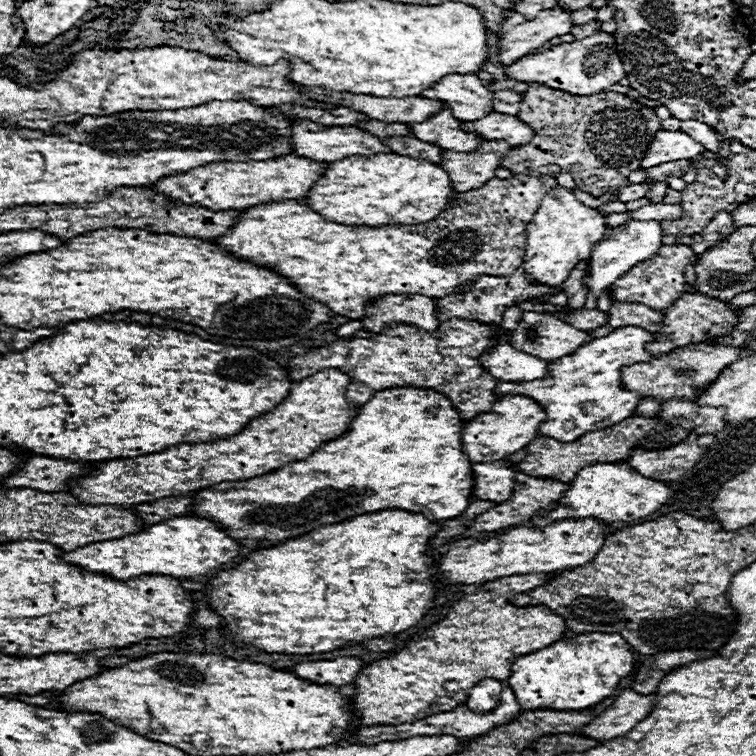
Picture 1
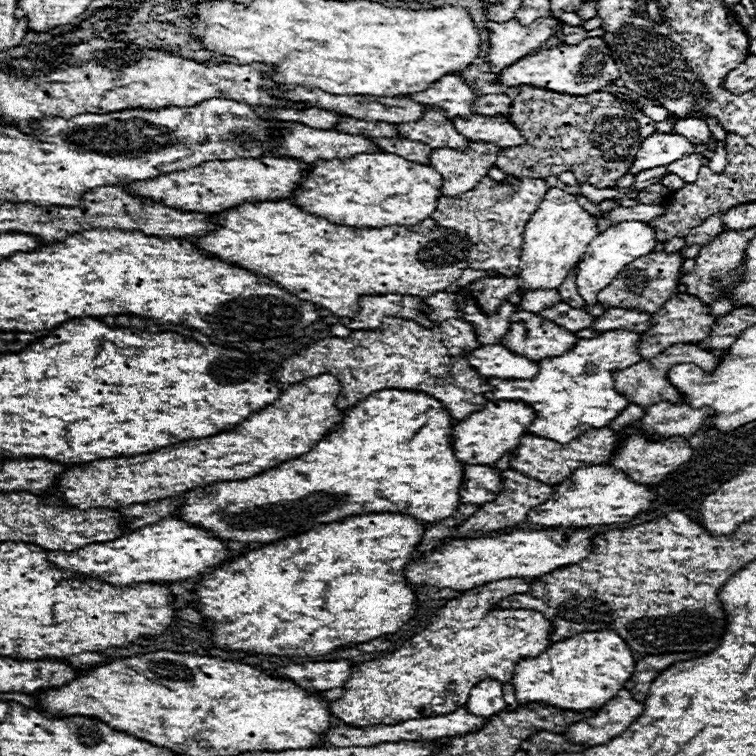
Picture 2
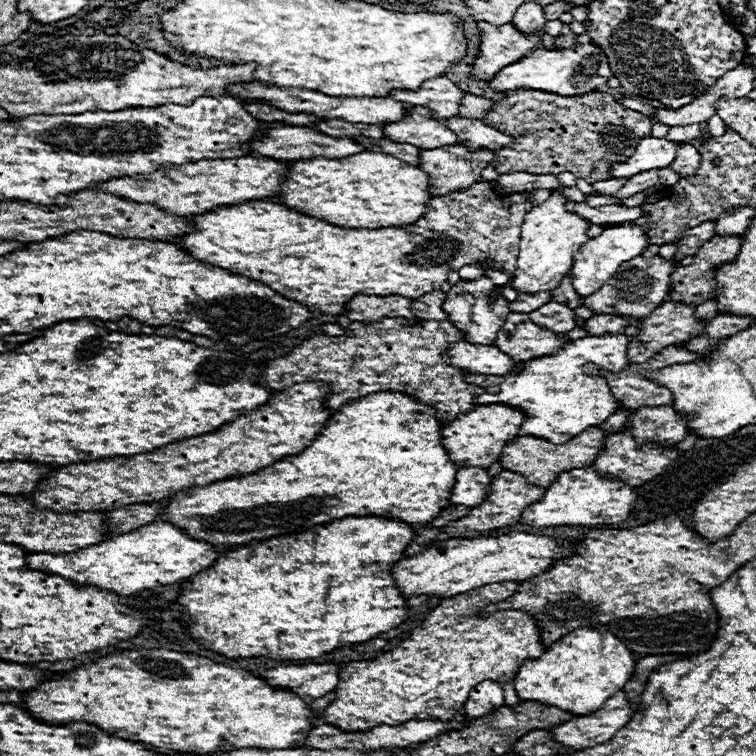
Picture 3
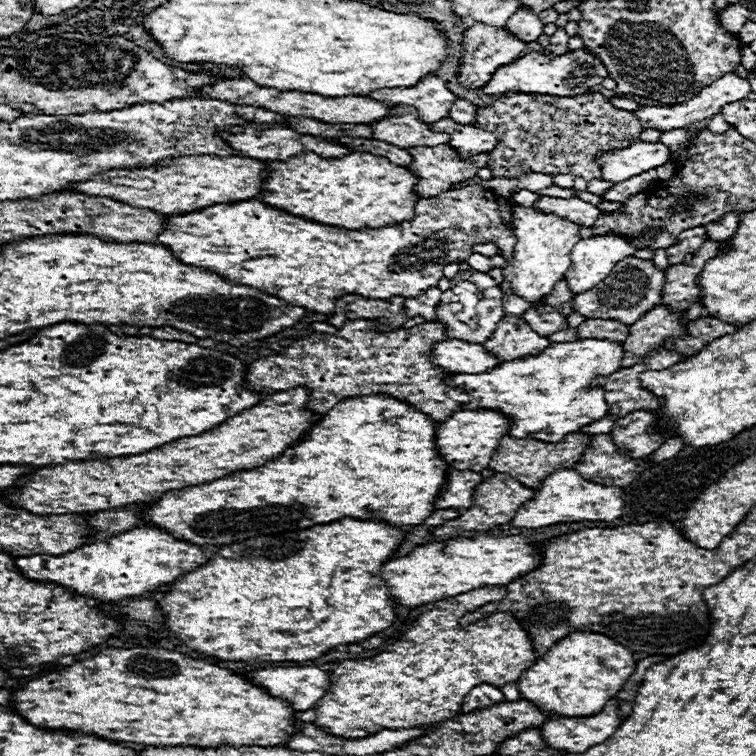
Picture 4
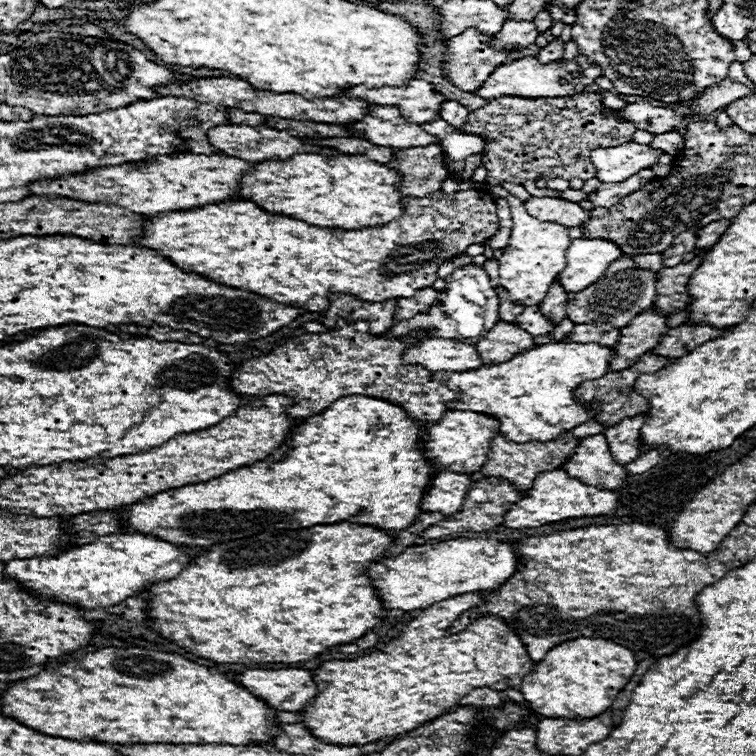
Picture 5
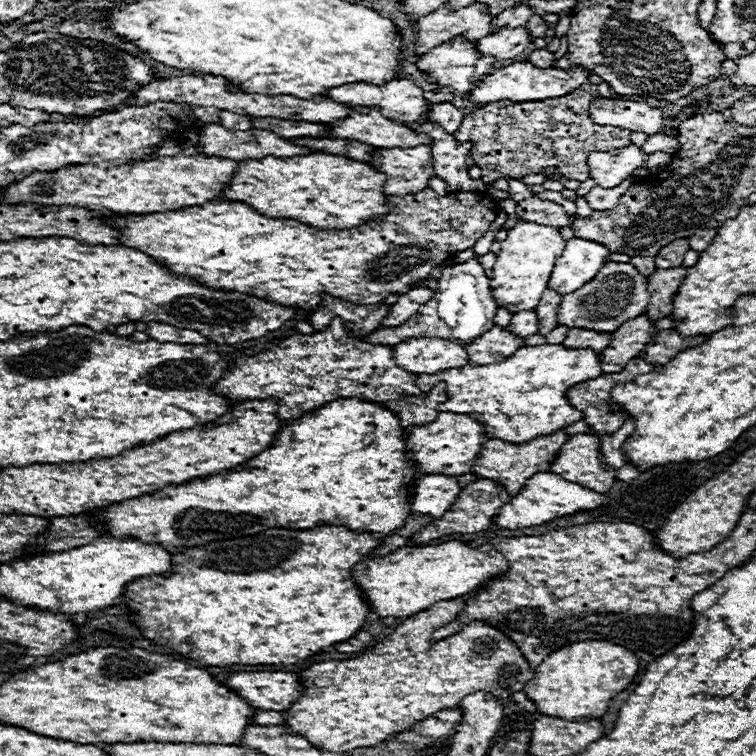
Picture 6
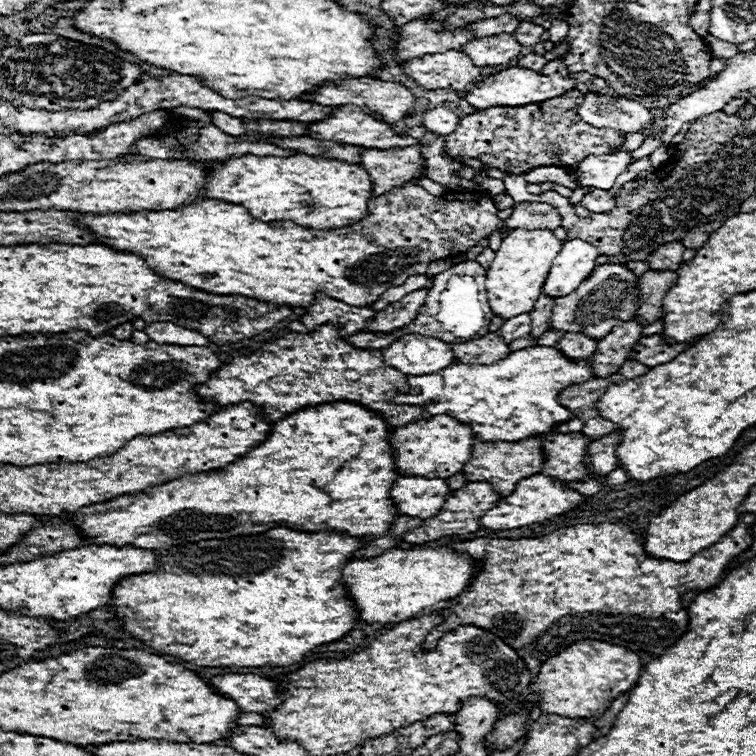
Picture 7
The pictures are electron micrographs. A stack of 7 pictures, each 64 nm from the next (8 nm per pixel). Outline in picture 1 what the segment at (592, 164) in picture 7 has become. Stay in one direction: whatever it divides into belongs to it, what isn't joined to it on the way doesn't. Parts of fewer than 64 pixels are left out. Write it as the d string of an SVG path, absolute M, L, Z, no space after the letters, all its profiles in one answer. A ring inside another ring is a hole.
M658 130L654 134L648 150L644 152L644 158L640 162L640 168L652 168L664 162L672 160L682 160L682 158L694 158L696 154L702 152L702 144L694 142L688 134L684 132L668 132L668 130Z

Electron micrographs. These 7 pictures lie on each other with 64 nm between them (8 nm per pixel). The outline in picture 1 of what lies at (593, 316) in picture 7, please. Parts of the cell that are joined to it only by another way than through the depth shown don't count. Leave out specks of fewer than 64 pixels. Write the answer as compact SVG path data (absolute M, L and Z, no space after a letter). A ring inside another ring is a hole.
M662 246L658 250L658 254L654 254L646 262L638 262L626 274L622 274L612 284L610 298L612 298L612 302L638 302L638 304L650 306L652 310L664 310L674 300L678 300L680 294L690 290L690 286L686 284L686 278L684 278L684 268L686 268L686 264L694 262L696 258L698 256L692 254L690 246Z

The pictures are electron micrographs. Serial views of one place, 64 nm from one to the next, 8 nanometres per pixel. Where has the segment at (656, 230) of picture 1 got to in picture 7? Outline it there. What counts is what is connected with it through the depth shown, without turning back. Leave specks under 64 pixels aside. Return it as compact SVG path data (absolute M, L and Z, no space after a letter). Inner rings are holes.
M582 240L564 242L558 258L554 258L550 274L546 276L542 292L550 298L574 292L586 280L586 274L590 274L596 268L596 258L598 252L594 246Z

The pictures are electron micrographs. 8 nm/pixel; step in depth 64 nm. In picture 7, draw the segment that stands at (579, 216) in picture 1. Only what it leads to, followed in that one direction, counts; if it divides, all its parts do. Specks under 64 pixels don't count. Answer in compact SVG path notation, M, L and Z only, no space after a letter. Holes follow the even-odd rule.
M512 230L502 240L502 246L496 250L496 258L488 268L486 292L490 298L492 314L508 320L512 316L530 312L534 302L542 294L544 280L552 268L552 260L562 250L562 242L554 238L550 230Z

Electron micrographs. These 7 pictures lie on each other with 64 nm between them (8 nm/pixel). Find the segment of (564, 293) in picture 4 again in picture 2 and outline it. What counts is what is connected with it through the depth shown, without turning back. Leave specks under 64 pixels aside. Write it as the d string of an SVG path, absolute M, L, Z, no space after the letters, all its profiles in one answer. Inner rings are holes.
M570 270L570 274L566 276L566 280L558 288L558 292L562 296L562 302L566 302L568 306L574 306L574 308L582 308L584 306L584 300L578 294L578 288L576 288L576 274L574 274L574 270Z

